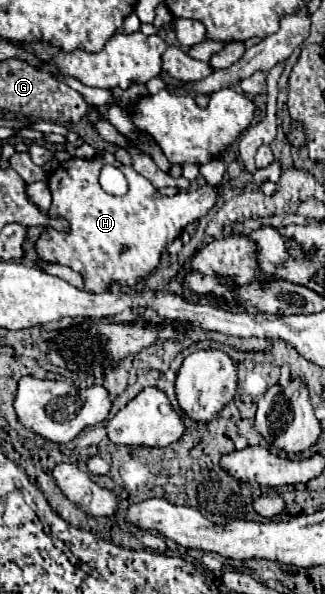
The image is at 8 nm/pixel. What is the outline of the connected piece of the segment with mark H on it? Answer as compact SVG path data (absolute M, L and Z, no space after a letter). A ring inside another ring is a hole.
M100 151L92 159L72 157L60 163L60 167L48 175L48 187L52 205L46 213L66 219L70 231L64 233L46 227L36 241L36 253L48 263L60 263L78 271L84 277L84 289L92 293L104 293L114 283L134 287L146 281L156 271L166 247L180 237L186 225L202 219L214 207L218 195L210 185L196 191L178 191L172 197L160 195L148 179L138 175L132 167L120 165L108 151ZM102 165L114 165L124 173L128 181L126 195L114 197L100 187L98 173Z

